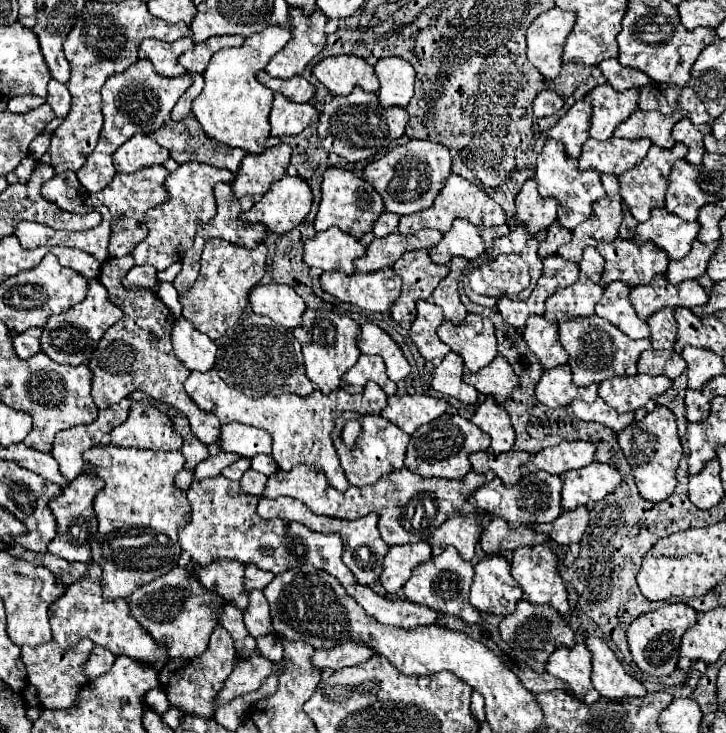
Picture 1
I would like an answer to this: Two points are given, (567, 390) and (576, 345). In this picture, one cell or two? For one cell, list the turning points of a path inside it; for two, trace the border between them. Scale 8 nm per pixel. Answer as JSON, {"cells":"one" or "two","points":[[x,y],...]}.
{"cells":"two","points":[[568,363],[570,370],[572,371],[572,380],[575,385],[578,385],[579,387],[588,387],[589,385],[591,385],[591,383],[598,384]]}

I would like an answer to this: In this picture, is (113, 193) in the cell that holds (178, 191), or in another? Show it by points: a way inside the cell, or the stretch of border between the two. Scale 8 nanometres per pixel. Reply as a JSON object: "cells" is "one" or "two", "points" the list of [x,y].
{"cells":"two","points":[[137,247],[149,235],[148,226],[144,222],[145,213],[149,209],[158,207],[166,203],[166,200],[169,200],[165,181],[170,174]]}

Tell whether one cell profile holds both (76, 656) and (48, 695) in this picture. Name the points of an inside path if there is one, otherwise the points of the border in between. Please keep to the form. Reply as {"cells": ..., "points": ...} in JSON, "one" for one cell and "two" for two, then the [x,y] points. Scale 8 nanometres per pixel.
{"cells":"one","points":[[51,672]]}

